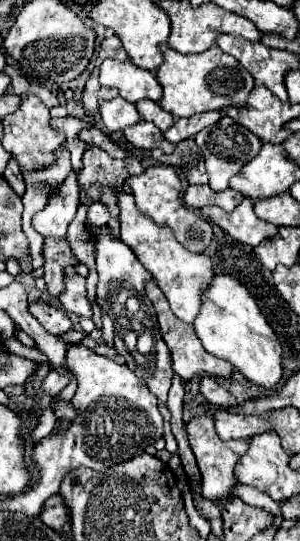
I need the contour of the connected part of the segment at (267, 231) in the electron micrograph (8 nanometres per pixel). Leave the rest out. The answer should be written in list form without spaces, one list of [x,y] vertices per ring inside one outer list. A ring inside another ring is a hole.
[[[245,199],[233,213],[225,213],[219,207],[203,207],[203,217],[211,219],[215,225],[219,225],[225,233],[229,233],[235,241],[256,247],[263,241],[277,234],[277,227],[261,221],[253,213],[253,201]]]

